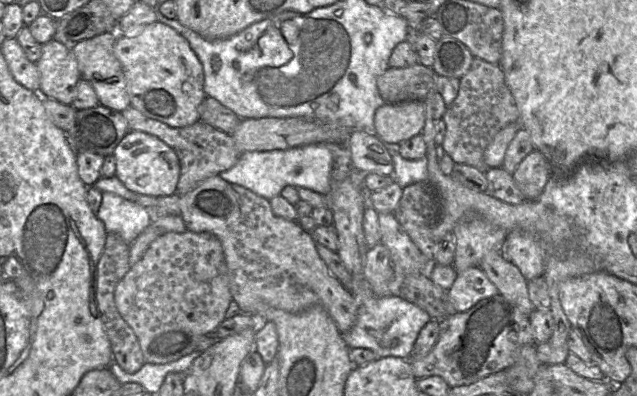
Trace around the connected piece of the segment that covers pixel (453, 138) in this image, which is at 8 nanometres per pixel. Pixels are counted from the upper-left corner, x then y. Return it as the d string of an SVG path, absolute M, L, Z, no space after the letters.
M473 58L468 72L460 79L459 93L447 107L442 119L446 133L441 148L455 163L470 165L483 172L488 169L484 162L484 151L495 135L511 123L519 123L520 112L506 84L500 64L492 64Z

